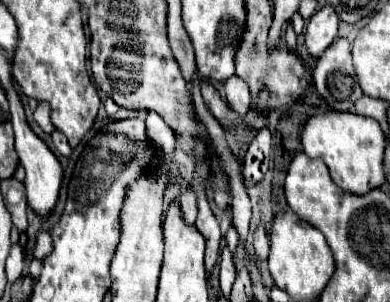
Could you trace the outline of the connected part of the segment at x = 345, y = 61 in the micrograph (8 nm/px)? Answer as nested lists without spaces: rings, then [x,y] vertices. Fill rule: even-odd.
[[[336,39],[318,59],[316,63],[316,69],[312,71],[314,75],[314,83],[316,83],[316,89],[318,93],[326,99],[326,103],[332,107],[332,109],[338,109],[338,111],[352,111],[352,101],[336,101],[330,91],[328,91],[328,77],[332,73],[344,73],[344,75],[350,75],[354,77],[354,69],[352,69],[352,57],[350,57],[350,43],[348,39]]]

